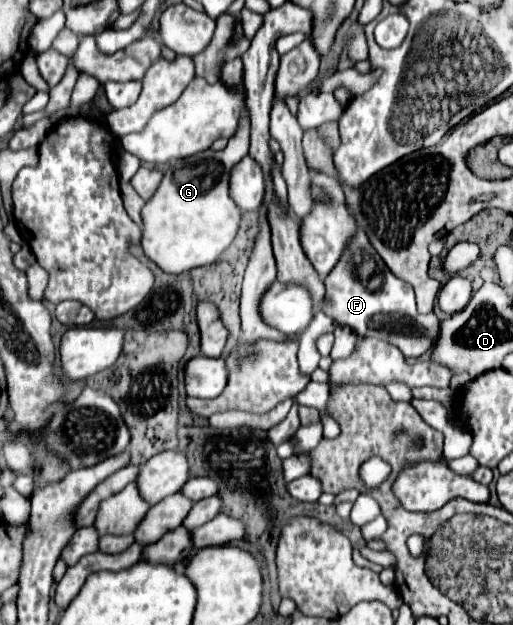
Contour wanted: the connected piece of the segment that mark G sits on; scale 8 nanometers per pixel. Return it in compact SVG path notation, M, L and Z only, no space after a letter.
M242 108L240 126L220 152L204 150L168 166L158 192L142 208L142 248L144 254L168 274L182 274L198 266L208 266L232 244L240 228L242 212L230 196L230 172L248 154L250 114Z

